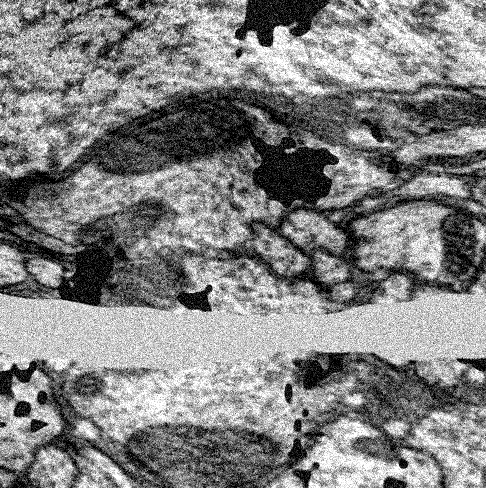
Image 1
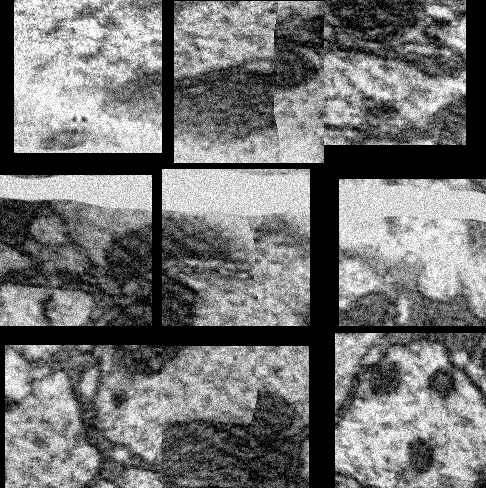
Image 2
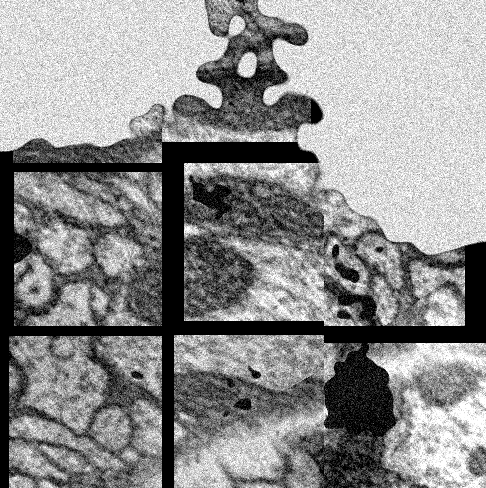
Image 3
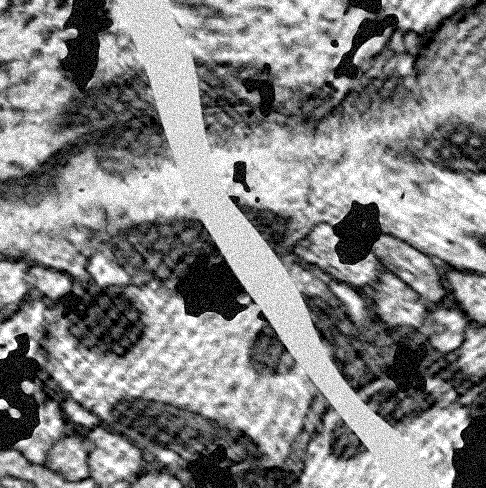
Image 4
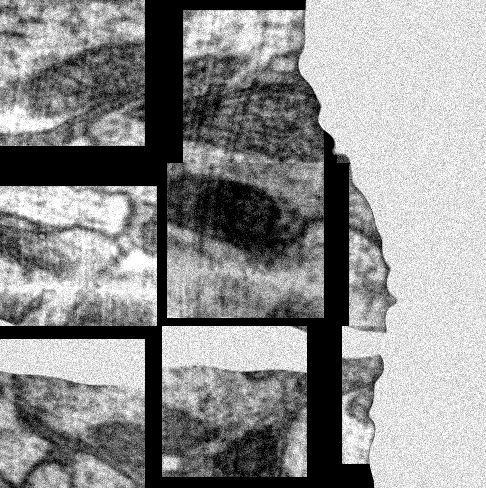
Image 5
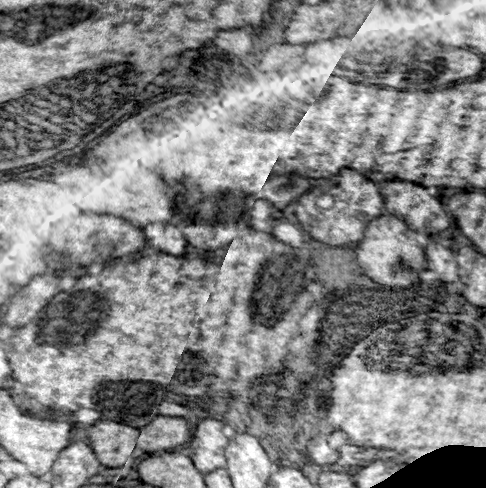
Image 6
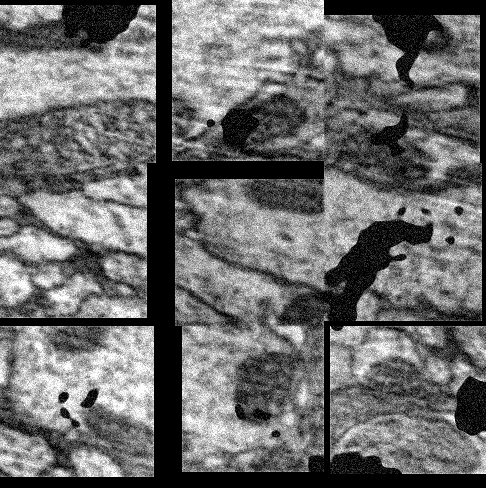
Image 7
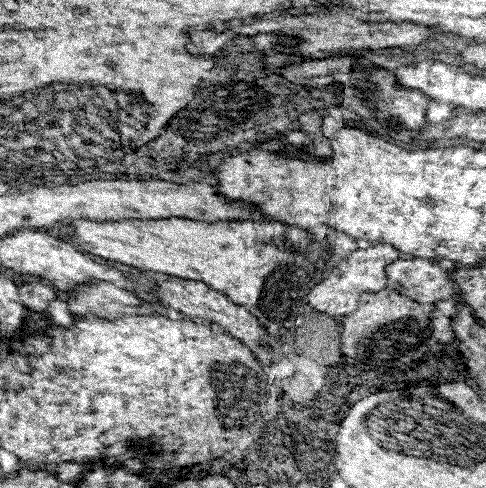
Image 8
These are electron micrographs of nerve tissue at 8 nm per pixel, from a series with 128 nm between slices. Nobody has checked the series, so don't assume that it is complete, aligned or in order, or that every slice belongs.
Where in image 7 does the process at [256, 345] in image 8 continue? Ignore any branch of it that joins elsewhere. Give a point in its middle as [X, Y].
[138, 273]

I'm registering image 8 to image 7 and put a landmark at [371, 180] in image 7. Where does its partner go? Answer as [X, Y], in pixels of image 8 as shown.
[375, 134]

